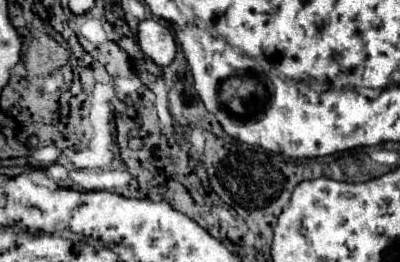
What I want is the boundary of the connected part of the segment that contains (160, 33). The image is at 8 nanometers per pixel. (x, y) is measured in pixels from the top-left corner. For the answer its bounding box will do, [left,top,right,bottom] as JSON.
[138,20,176,66]

